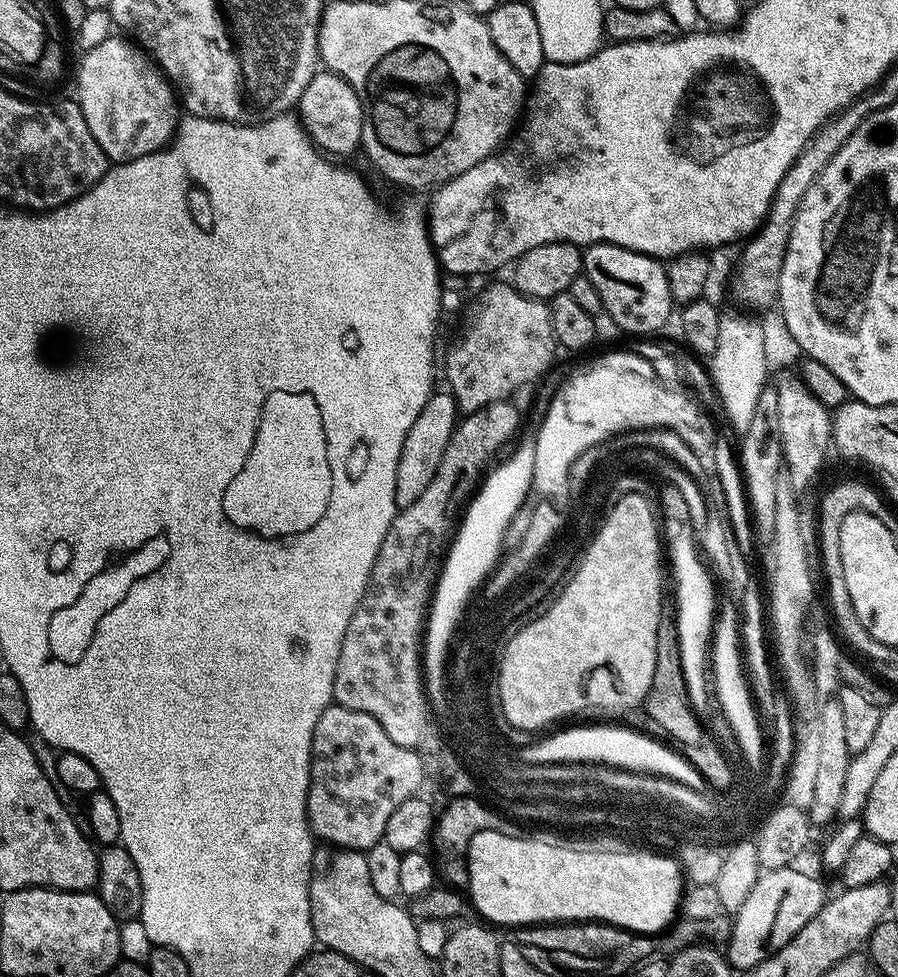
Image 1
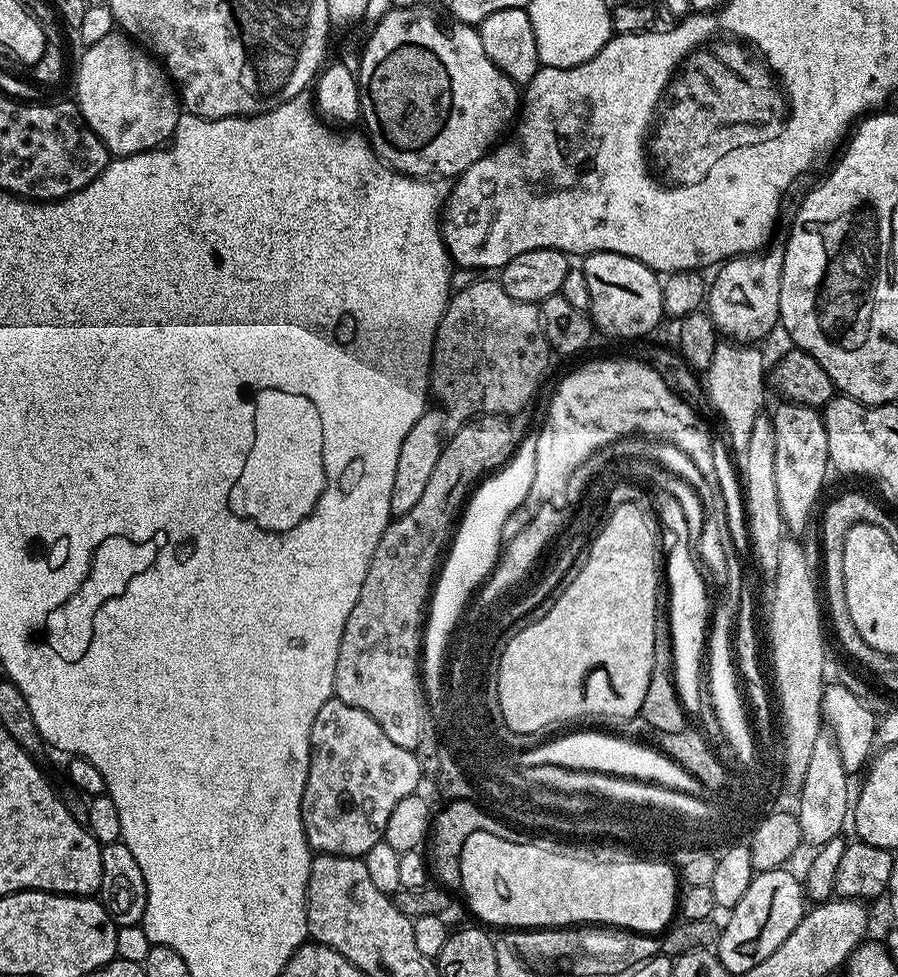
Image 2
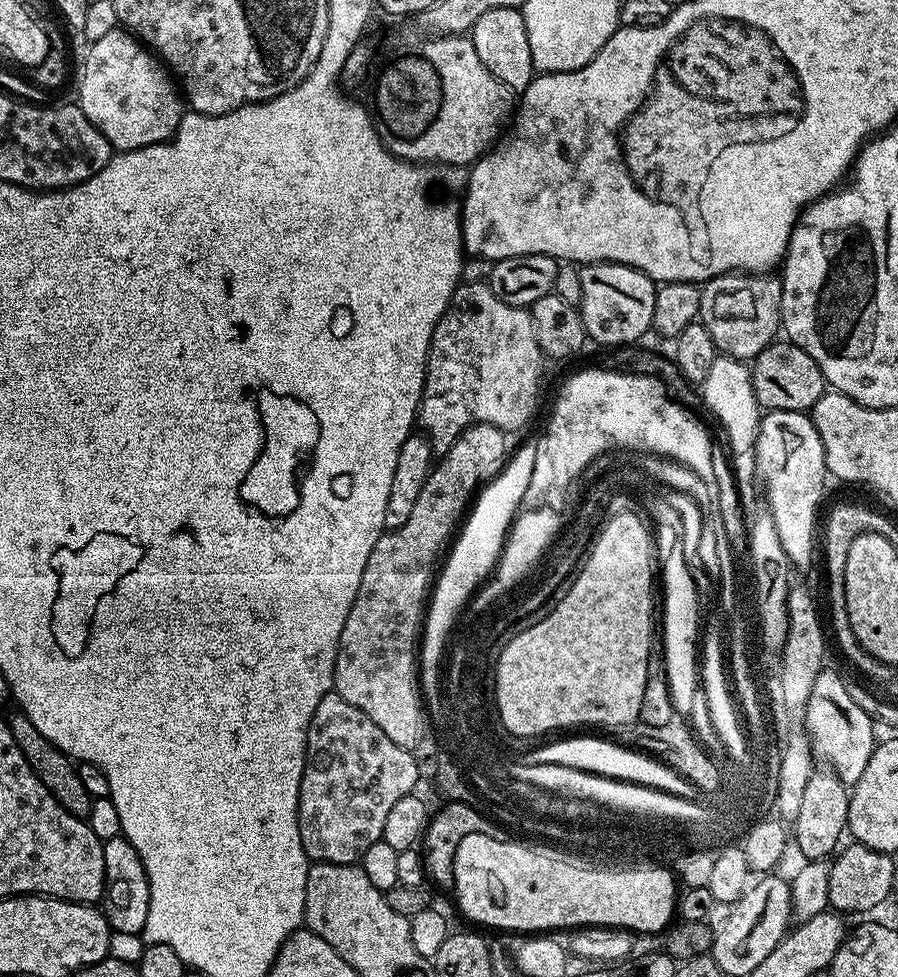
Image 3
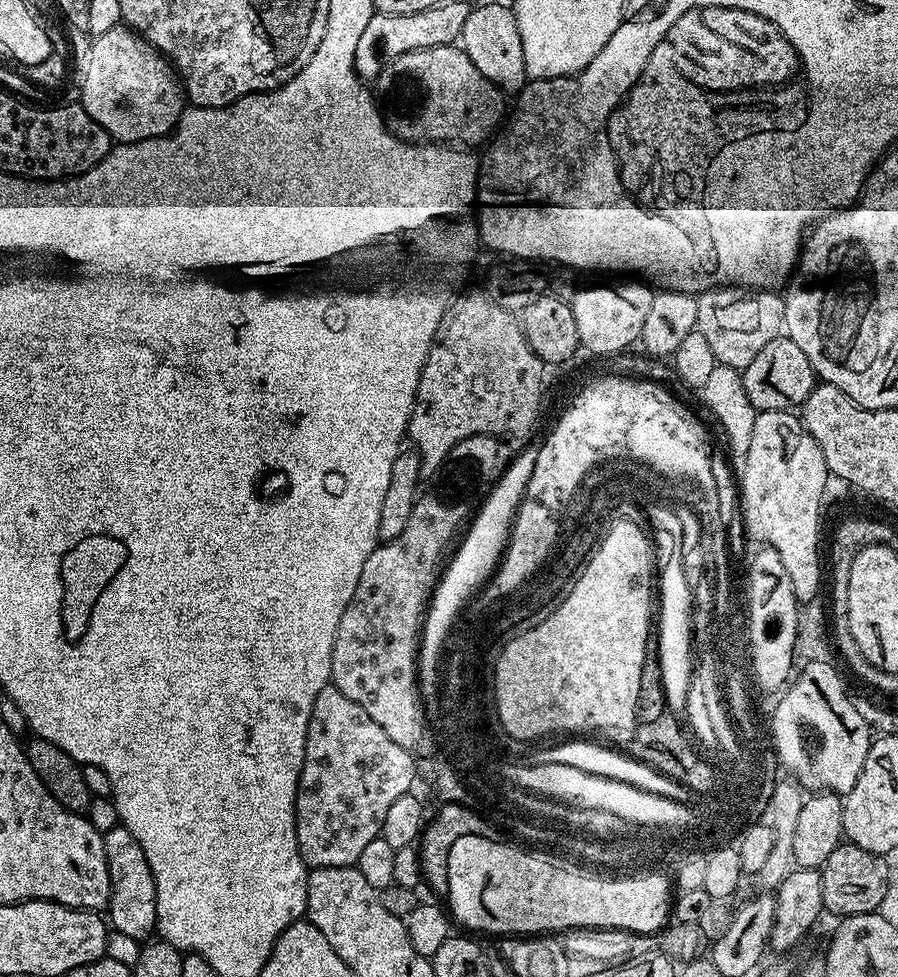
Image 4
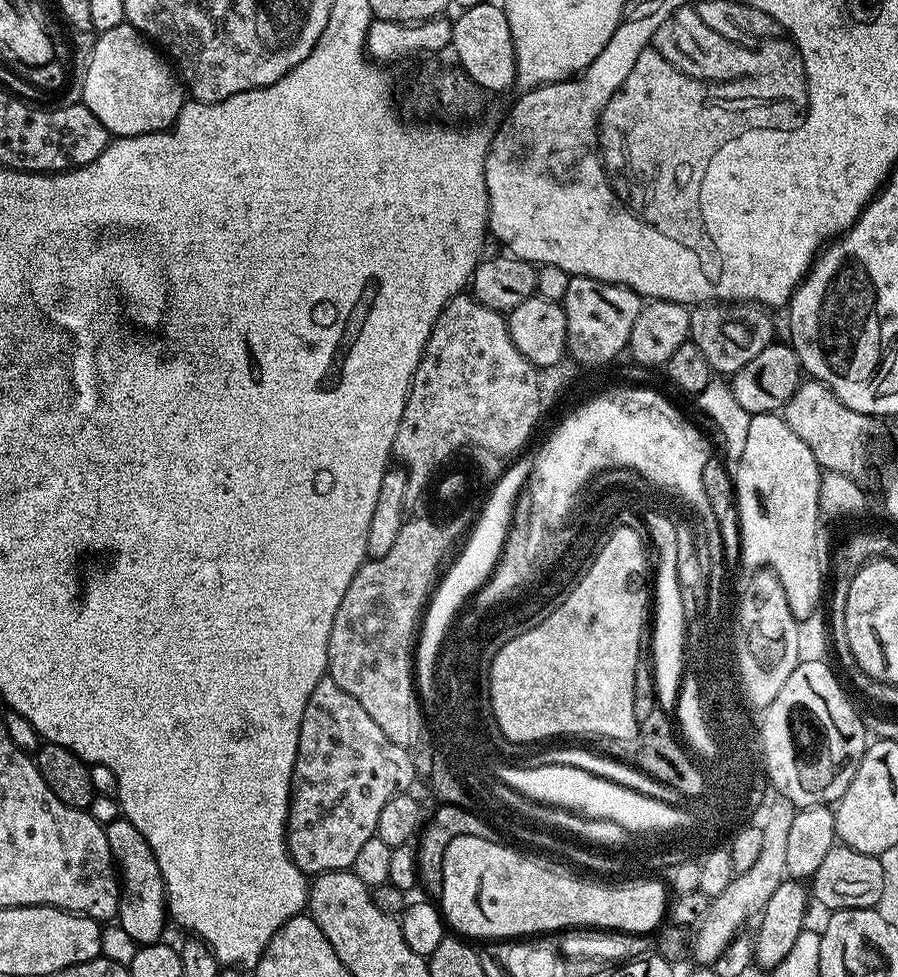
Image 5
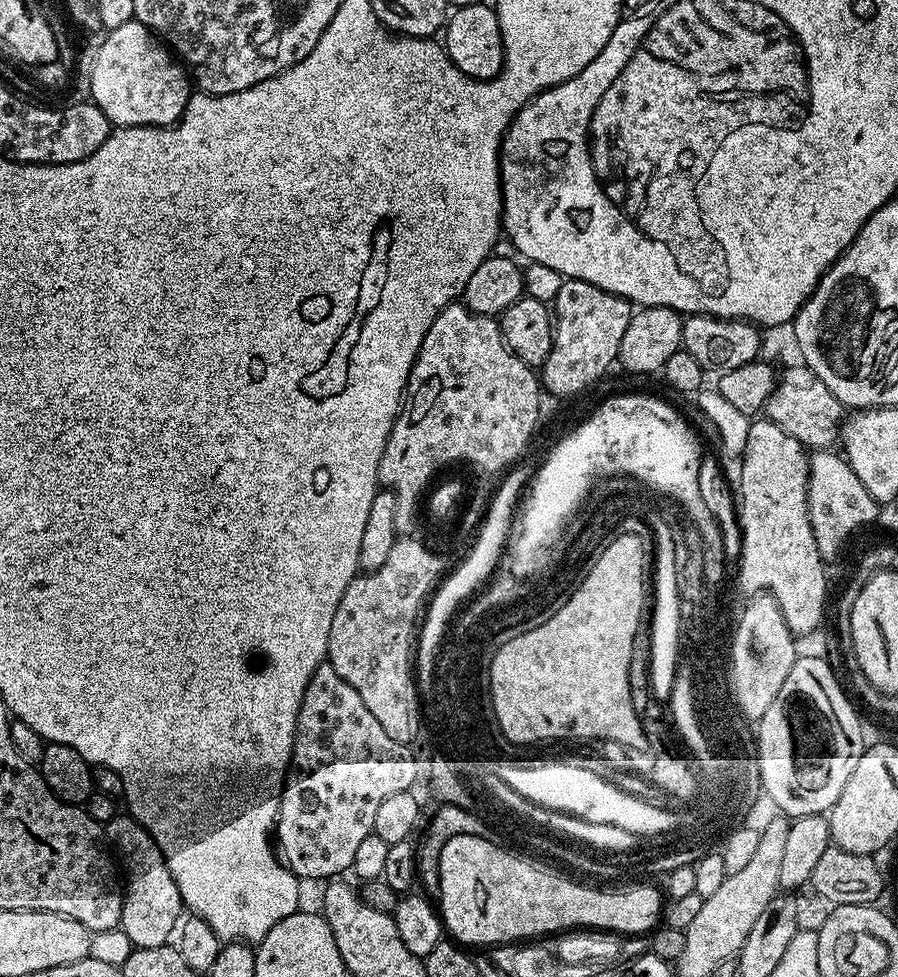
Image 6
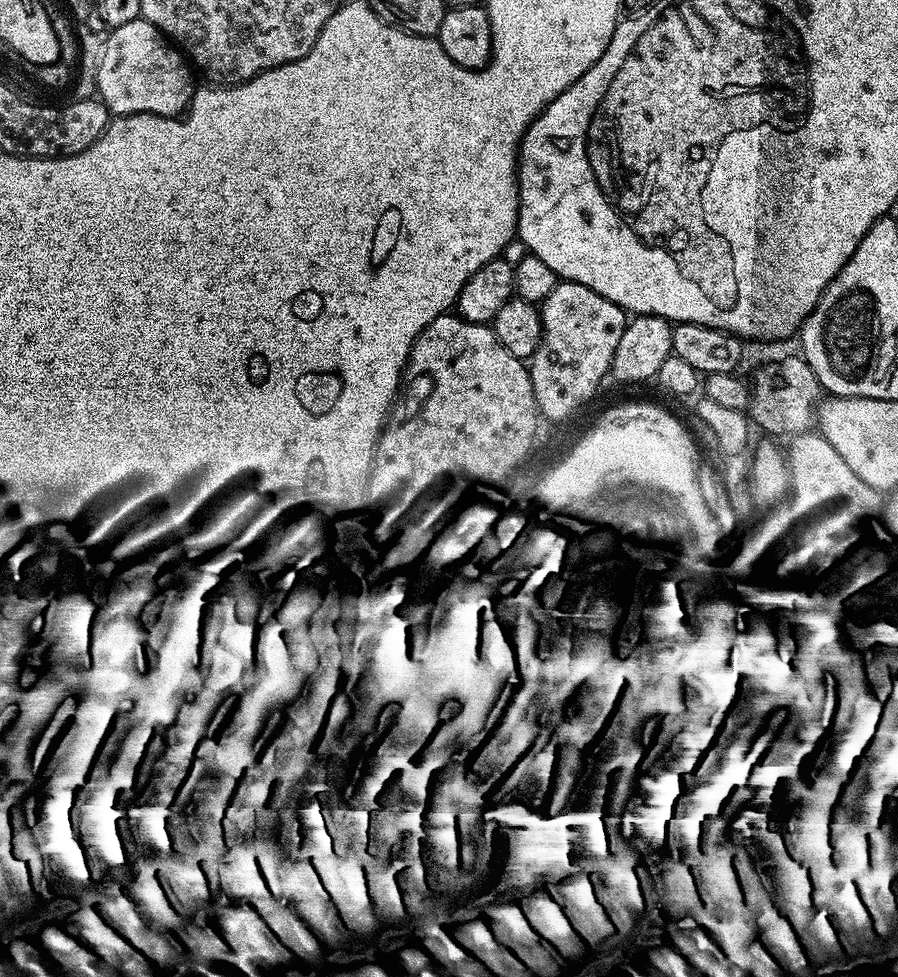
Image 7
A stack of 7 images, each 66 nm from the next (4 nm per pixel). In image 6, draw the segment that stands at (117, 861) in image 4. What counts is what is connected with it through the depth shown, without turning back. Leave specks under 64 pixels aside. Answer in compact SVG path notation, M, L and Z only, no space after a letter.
M135 818L121 819L113 823L110 836L120 843L120 852L124 855L122 872L126 877L126 899L124 902L124 917L119 929L138 948L162 946L173 939L178 925L184 920L184 896L186 890L180 883L176 868L168 861L164 847L154 838L154 834L141 820Z

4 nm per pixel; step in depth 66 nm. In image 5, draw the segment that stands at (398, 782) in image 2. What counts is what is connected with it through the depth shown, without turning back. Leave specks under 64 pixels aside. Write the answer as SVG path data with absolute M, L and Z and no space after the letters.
M325 678L314 686L310 702L302 714L298 734L298 754L292 771L292 799L288 802L288 852L295 864L306 874L338 872L351 869L358 849L375 836L378 814L390 798L404 794L410 782L417 779L409 749L390 742L386 734L362 710L354 694L346 694L331 678Z

